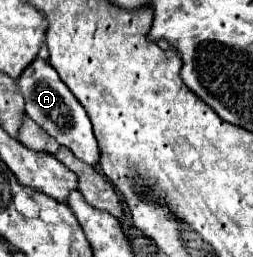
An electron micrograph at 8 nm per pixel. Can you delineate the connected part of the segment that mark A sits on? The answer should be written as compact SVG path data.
M37 57L17 79L17 87L19 93L25 99L25 113L37 123L41 125L51 137L55 137L61 145L69 147L77 159L95 165L99 159L99 147L97 141L93 137L93 129L91 129L91 121L85 113L85 109L81 107L81 103L75 99L75 95L67 89L67 85L61 81L61 77L57 75L57 71L43 61L41 57Z

